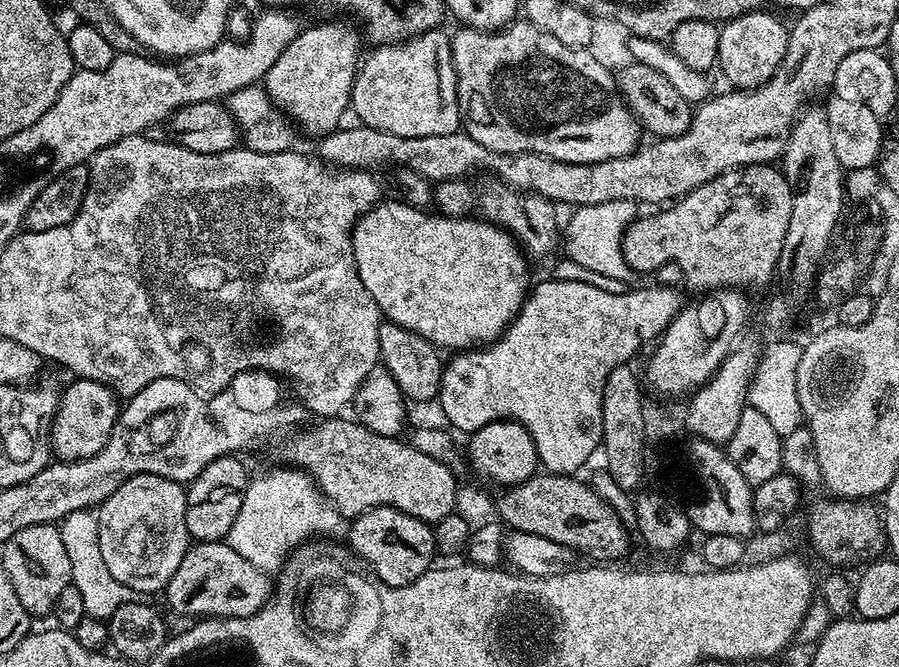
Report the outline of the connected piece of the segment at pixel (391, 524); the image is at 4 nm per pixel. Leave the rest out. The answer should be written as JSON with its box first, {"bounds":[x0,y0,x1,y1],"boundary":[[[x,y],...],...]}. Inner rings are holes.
{"bounds":[346,508,438,588],"boundary":[[[371,508],[355,517],[351,521],[346,544],[361,561],[365,560],[376,571],[375,579],[385,588],[406,586],[422,578],[422,574],[433,567],[435,560],[432,559],[438,556],[433,525],[397,508]]]}

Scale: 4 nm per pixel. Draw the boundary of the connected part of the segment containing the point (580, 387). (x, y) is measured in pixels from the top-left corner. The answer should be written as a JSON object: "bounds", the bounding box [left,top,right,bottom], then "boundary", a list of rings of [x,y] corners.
{"bounds":[438,278,682,474],"boundary":[[[546,278],[541,284],[533,283],[530,291],[520,308],[520,313],[512,320],[511,326],[507,328],[498,339],[492,344],[486,344],[478,348],[469,348],[460,350],[455,353],[456,356],[451,361],[445,363],[444,373],[442,374],[442,382],[440,383],[440,395],[438,397],[438,405],[444,411],[444,416],[449,420],[451,427],[457,433],[465,432],[471,434],[477,432],[482,426],[486,426],[490,422],[498,422],[499,420],[513,420],[522,425],[530,434],[530,438],[534,438],[534,446],[536,447],[536,459],[541,465],[544,464],[549,473],[552,474],[576,474],[579,468],[591,458],[597,455],[598,449],[601,447],[603,438],[602,428],[602,398],[603,390],[606,387],[606,380],[610,376],[610,372],[617,365],[627,365],[640,348],[643,340],[653,337],[659,338],[664,335],[664,331],[668,329],[668,323],[680,313],[682,301],[680,301],[680,292],[676,288],[636,288],[633,287],[626,293],[610,294],[605,290],[600,290],[596,286],[588,285],[586,282],[576,281],[560,281],[553,278]]]}

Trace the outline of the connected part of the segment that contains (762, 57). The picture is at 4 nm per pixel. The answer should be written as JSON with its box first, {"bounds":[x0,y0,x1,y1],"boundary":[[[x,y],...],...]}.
{"bounds":[718,10,788,90],"boundary":[[[765,10],[747,12],[738,18],[727,21],[720,28],[718,38],[718,68],[724,71],[731,87],[736,90],[747,90],[762,86],[778,70],[788,45],[787,23],[783,24],[776,16]]]}

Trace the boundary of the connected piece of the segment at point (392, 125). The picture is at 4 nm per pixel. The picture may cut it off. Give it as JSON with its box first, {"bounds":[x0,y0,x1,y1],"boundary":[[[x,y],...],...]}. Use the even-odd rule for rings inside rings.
{"bounds":[350,30,462,138],"boundary":[[[441,30],[423,32],[420,36],[414,36],[411,40],[393,42],[371,49],[372,53],[363,57],[356,73],[356,81],[352,83],[352,98],[350,101],[351,111],[356,111],[356,116],[365,128],[377,128],[390,134],[398,134],[402,138],[430,138],[430,134],[450,134],[461,127],[462,117],[460,114],[460,91],[456,85],[456,71],[454,70],[454,58],[452,57],[452,42],[449,33]]]}

